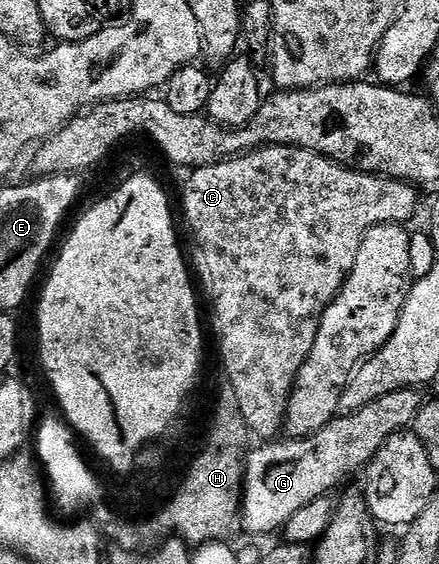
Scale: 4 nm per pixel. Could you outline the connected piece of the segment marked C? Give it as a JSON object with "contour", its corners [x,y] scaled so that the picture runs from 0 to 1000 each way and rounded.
{"contour":[[[595,259],[588,266],[569,266],[565,273],[544,273],[538,280],[510,280],[506,287],[478,294],[451,294],[433,309],[440,310],[421,330],[421,346],[415,348],[412,358],[421,363],[421,387],[440,406],[440,422],[449,427],[444,486],[453,500],[458,491],[458,500],[467,505],[467,521],[485,541],[485,564],[494,569],[494,606],[503,612],[503,642],[513,647],[510,668],[535,688],[547,729],[567,754],[569,771],[585,775],[588,770],[595,775],[588,778],[622,780],[642,768],[658,704],[681,652],[690,652],[695,635],[708,624],[708,610],[718,610],[731,555],[777,516],[800,475],[809,475],[809,454],[818,454],[822,427],[831,424],[834,411],[847,401],[884,394],[929,395],[929,387],[950,372],[954,339],[950,332],[909,316],[882,316],[875,309],[831,309],[825,301],[802,301],[745,277],[679,259]]]}

